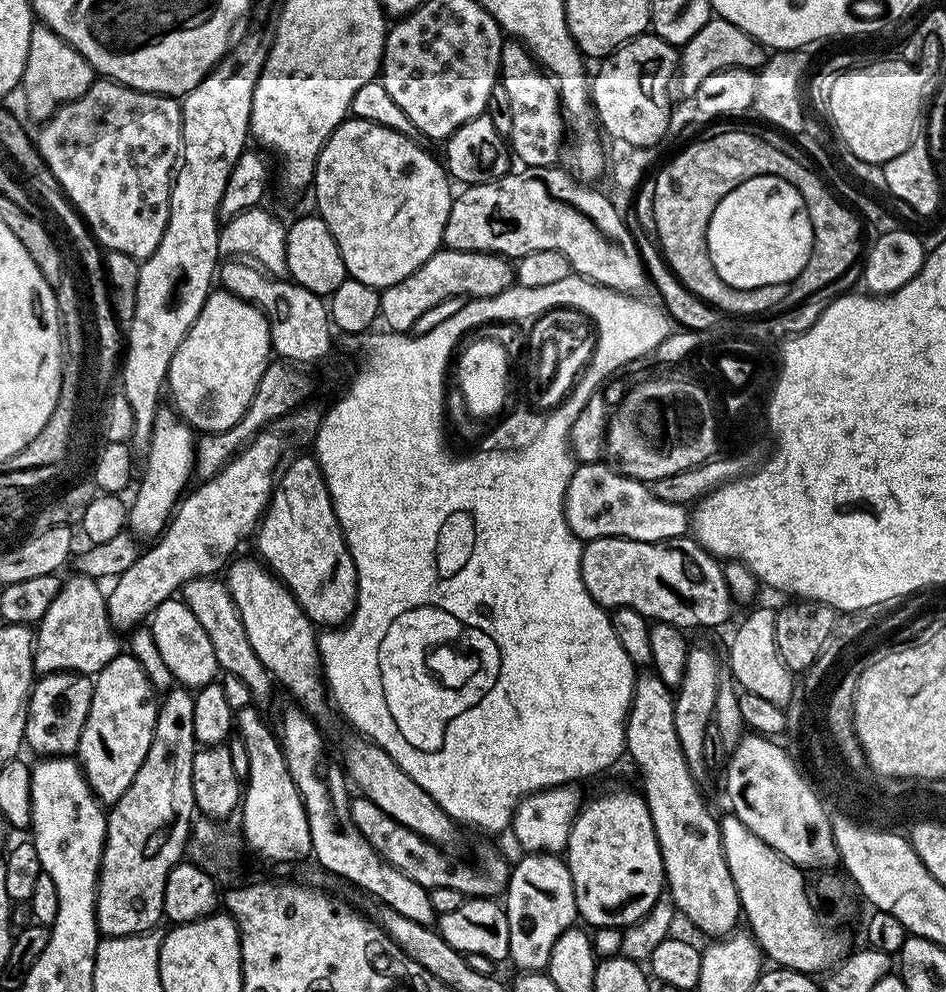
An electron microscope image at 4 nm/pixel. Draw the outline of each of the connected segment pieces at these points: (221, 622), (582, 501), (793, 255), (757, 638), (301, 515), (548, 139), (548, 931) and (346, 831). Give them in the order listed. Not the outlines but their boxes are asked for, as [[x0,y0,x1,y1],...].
[[182,576,274,706],[564,463,690,542],[708,176,812,288],[726,607,794,706],[254,455,356,630],[499,38,566,168],[502,852,577,972],[274,702,438,926]]

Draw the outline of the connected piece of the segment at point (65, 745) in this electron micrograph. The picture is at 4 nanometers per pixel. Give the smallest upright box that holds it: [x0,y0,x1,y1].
[24,672,92,758]

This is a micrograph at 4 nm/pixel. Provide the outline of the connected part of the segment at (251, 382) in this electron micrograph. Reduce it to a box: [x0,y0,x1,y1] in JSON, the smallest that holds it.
[166,292,272,433]

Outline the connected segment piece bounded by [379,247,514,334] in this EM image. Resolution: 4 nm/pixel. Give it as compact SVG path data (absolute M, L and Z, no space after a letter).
M441 247L433 256L426 258L414 274L406 274L402 282L380 292L379 319L384 320L383 327L394 332L411 333L418 318L430 306L446 302L451 296L475 298L502 294L502 290L512 287L514 283L514 264L507 256L498 256L495 252L467 252Z

